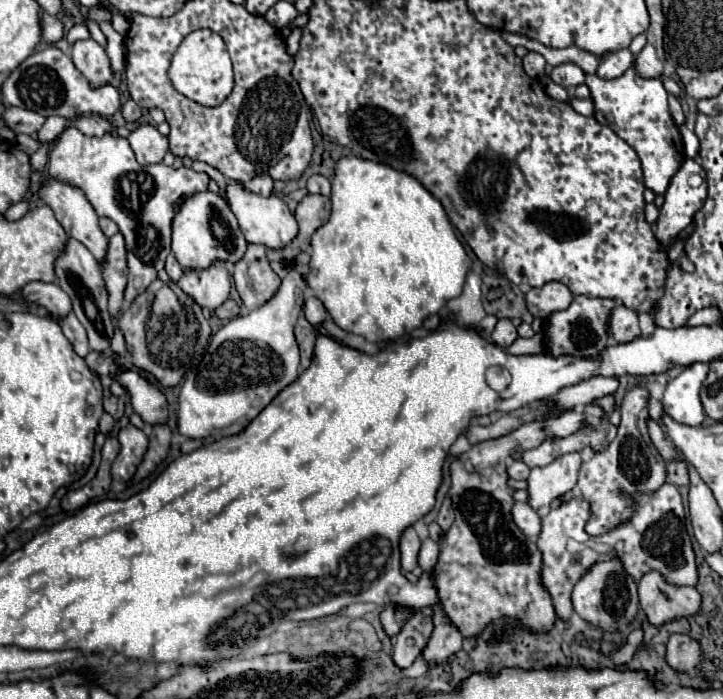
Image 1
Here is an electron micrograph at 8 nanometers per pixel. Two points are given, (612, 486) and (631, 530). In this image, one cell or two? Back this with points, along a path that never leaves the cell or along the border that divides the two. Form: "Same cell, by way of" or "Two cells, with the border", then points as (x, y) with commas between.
Two cells, with the border (591, 536), (610, 533), (611, 530), (632, 518), (638, 506), (638, 497), (643, 494), (654, 494), (657, 490)

